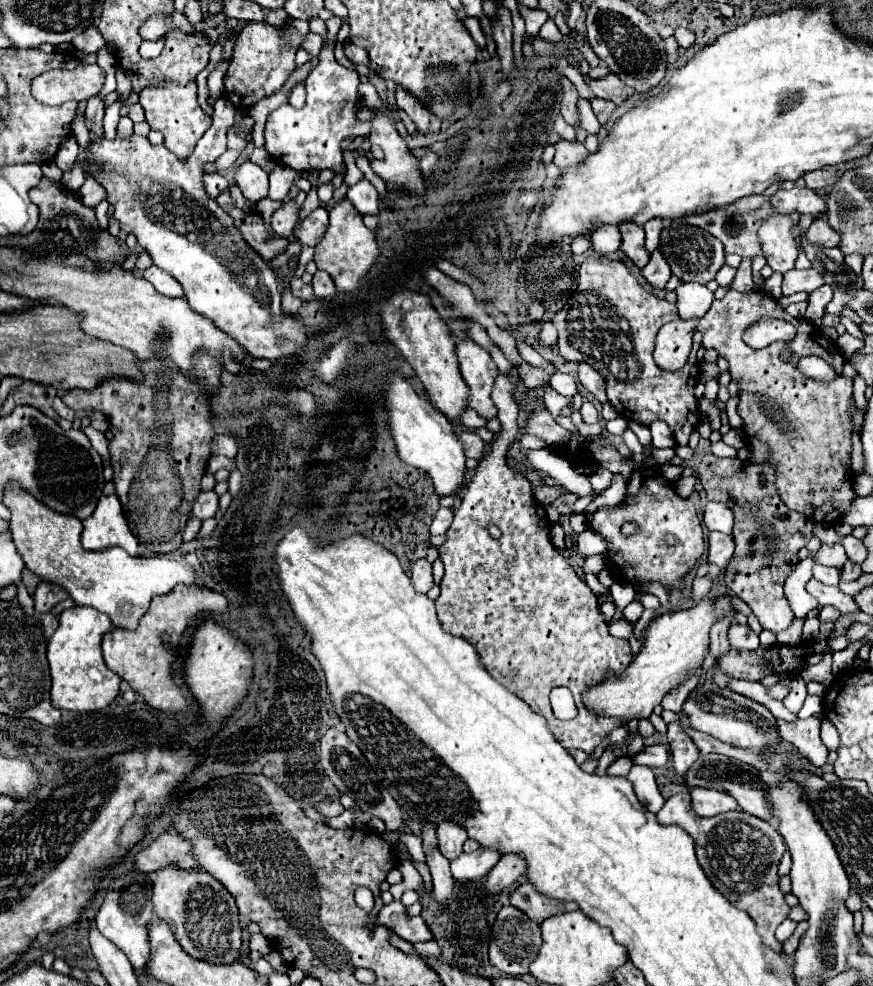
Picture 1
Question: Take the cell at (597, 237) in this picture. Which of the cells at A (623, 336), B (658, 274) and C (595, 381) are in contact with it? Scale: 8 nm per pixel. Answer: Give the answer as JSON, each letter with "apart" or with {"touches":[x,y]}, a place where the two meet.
{"A":{"touches":[600,254]},"B":"apart","C":"apart"}

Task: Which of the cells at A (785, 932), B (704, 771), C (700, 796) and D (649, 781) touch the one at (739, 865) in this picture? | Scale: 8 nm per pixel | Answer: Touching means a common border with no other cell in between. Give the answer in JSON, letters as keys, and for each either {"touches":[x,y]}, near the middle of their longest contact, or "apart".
{"A":{"touches":[775,930]},"B":{"touches":[755,816]},"C":{"touches":[705,816]},"D":{"touches":[661,806]}}

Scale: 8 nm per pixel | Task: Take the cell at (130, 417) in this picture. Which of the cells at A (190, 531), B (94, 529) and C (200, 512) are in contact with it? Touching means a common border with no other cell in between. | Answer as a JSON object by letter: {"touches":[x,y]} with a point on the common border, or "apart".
{"A":{"touches":[183,530]},"B":{"touches":[127,522]},"C":{"touches":[192,504]}}

